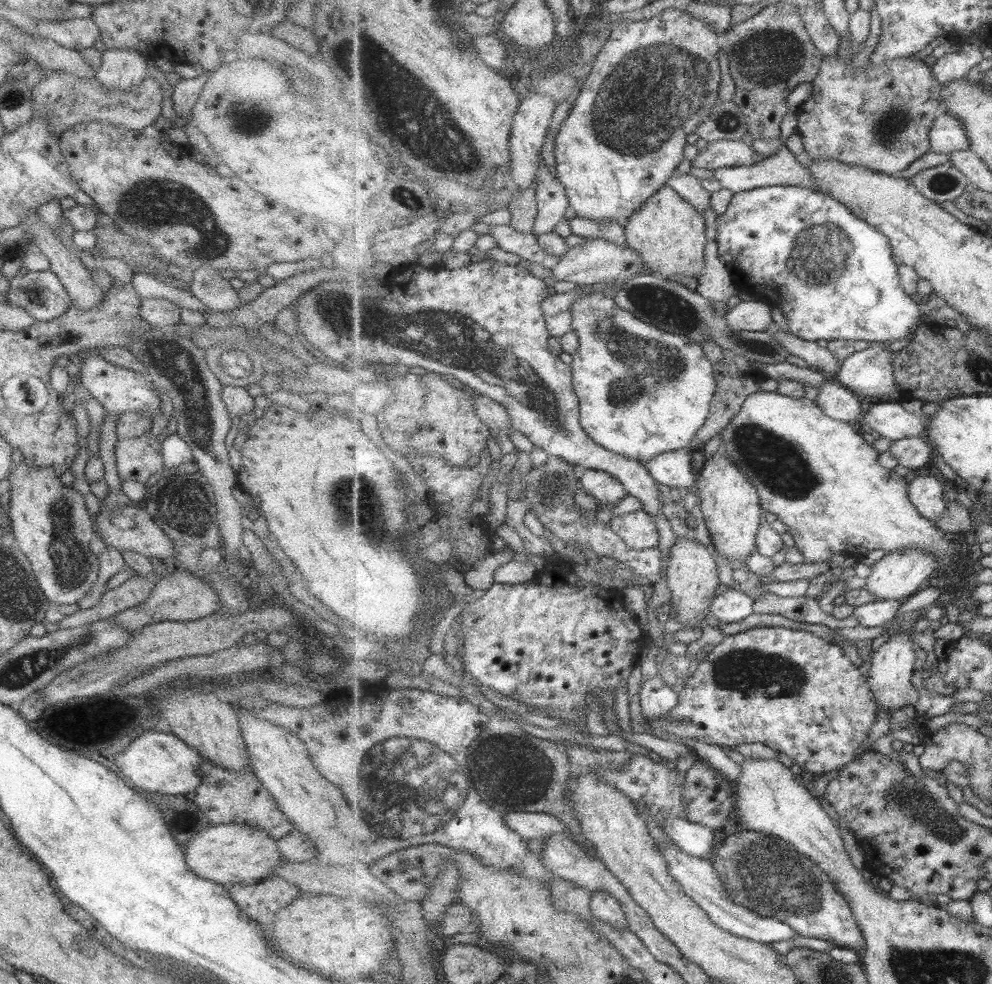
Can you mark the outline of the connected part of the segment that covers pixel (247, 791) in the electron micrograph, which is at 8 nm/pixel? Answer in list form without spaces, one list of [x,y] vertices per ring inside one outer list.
[[[204,760],[201,763],[201,784],[195,789],[195,804],[209,818],[211,824],[241,823],[263,828],[271,838],[281,838],[293,830],[291,822],[279,810],[275,800],[267,794],[263,784],[247,772],[231,772]]]

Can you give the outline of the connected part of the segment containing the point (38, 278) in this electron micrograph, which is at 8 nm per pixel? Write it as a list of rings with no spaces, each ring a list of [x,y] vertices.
[[[20,270],[8,281],[7,300],[26,310],[35,321],[49,321],[63,314],[71,299],[50,270]]]

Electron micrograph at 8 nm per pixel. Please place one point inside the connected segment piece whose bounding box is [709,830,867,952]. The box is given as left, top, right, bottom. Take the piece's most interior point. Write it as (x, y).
(760, 871)

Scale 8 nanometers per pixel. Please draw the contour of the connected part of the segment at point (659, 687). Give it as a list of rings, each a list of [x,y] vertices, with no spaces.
[[[659,676],[645,681],[640,692],[641,714],[645,717],[667,714],[667,711],[678,705],[678,695],[678,692],[667,686]]]

